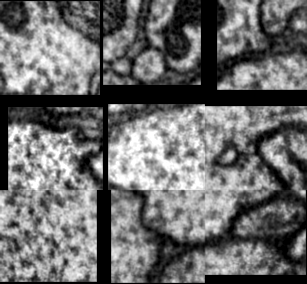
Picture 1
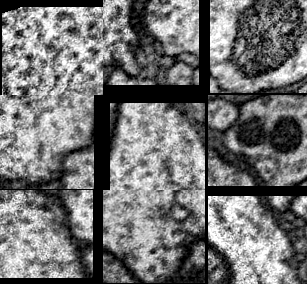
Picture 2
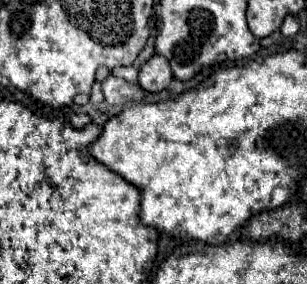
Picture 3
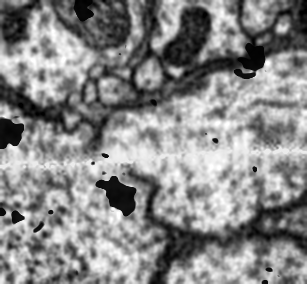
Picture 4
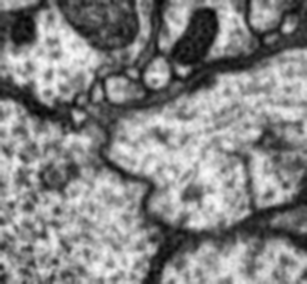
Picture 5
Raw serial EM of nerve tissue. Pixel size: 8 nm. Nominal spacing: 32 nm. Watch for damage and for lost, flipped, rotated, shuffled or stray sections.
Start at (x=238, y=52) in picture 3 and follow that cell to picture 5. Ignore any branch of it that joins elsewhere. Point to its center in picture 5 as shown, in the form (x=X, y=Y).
(x=203, y=18)

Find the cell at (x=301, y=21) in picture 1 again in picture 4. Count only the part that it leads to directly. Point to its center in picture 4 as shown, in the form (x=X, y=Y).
(x=284, y=25)

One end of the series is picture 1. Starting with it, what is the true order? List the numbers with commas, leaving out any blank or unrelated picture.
1, 2, 3, 4, 5

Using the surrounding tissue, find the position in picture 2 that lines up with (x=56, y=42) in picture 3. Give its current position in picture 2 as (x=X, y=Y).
(x=216, y=12)

